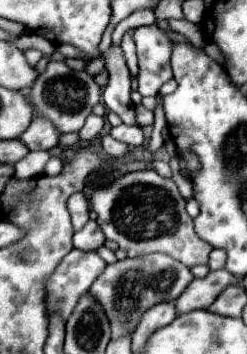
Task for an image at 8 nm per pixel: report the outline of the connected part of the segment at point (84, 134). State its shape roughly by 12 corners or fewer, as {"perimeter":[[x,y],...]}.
{"perimeter":[[89,115],[79,131],[81,141],[91,141],[103,129],[103,117]]}

